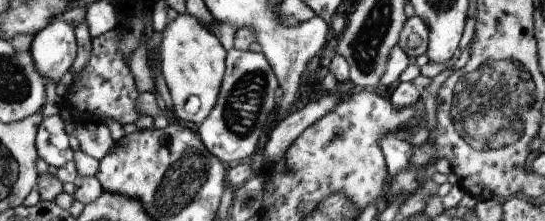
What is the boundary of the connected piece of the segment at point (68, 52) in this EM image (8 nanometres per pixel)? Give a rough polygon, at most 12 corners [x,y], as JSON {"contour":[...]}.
{"contour":[[55,21],[28,52],[37,73],[56,83],[76,58],[74,29]]}

